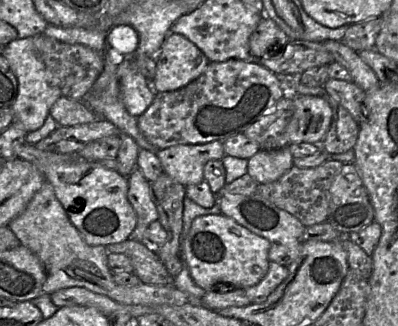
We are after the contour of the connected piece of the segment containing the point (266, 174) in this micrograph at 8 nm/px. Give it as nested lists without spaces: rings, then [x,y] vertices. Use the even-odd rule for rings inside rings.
[[[288,147],[260,150],[248,159],[247,174],[258,184],[278,180],[293,167],[294,156]]]

